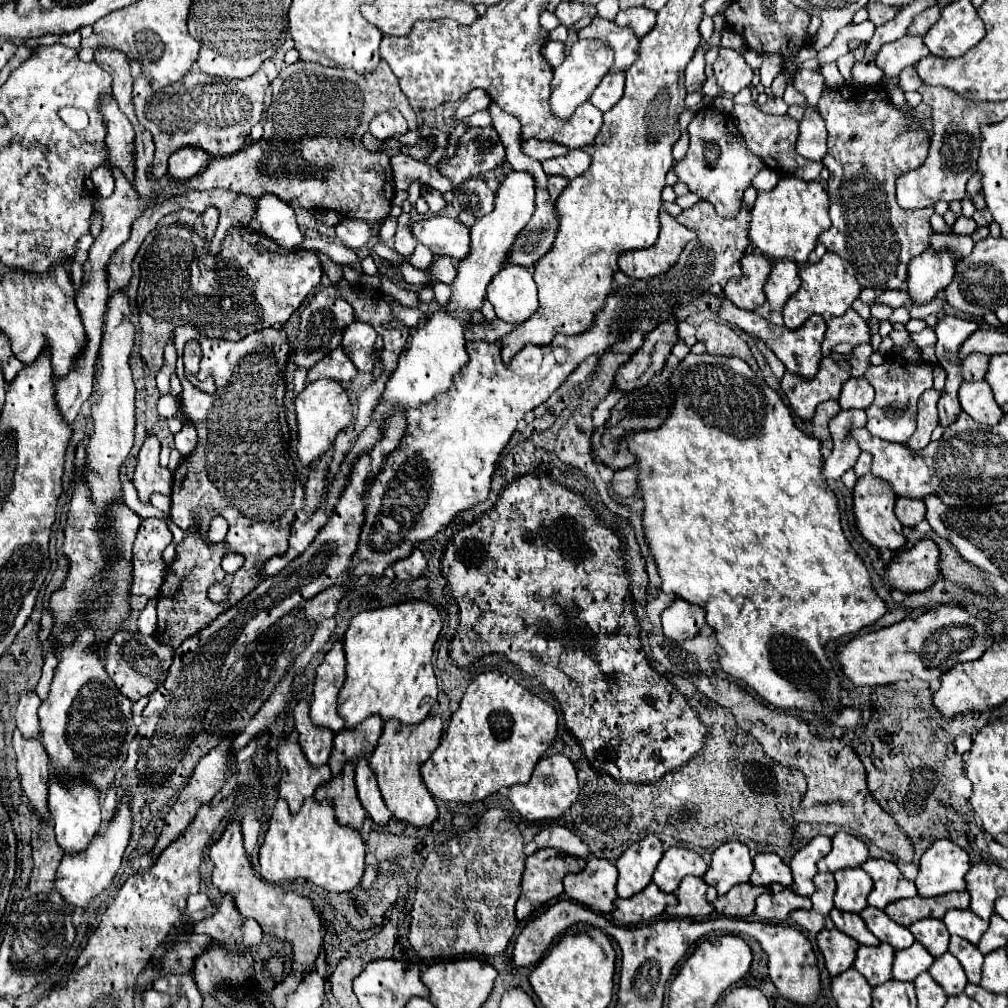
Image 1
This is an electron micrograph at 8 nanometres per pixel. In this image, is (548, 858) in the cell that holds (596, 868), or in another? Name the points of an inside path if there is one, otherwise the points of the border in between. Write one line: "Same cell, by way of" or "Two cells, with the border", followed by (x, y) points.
Two cells, with the border (564, 896), (563, 879), (568, 874), (579, 874), (580, 872), (582, 872), (582, 870), (584, 870), (584, 868), (586, 867), (587, 861)

